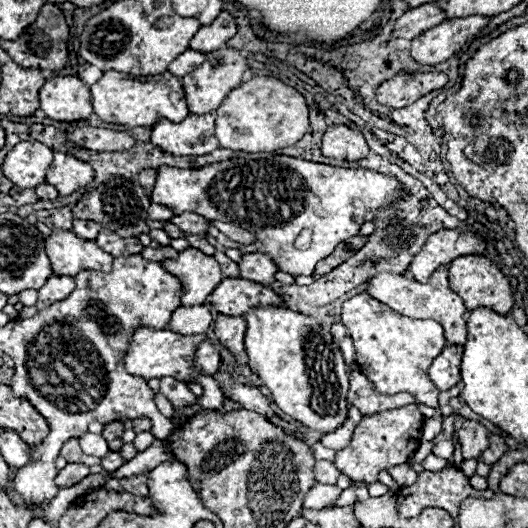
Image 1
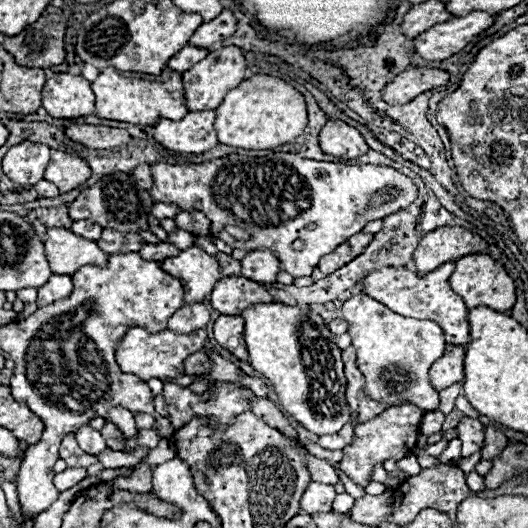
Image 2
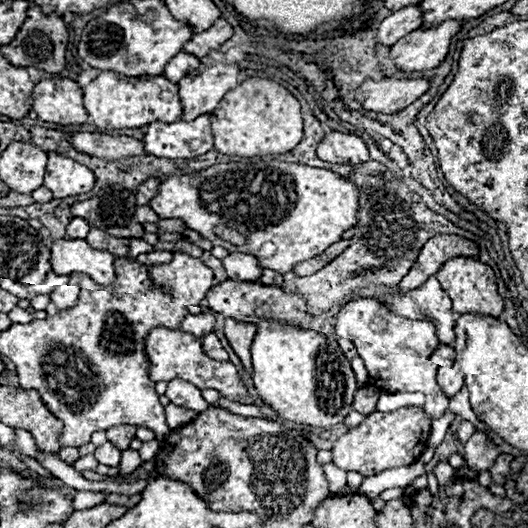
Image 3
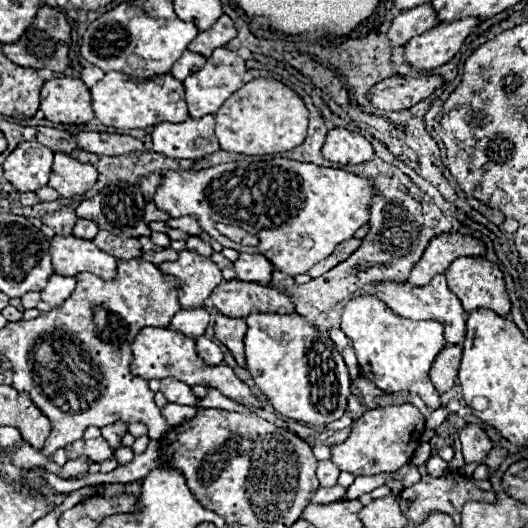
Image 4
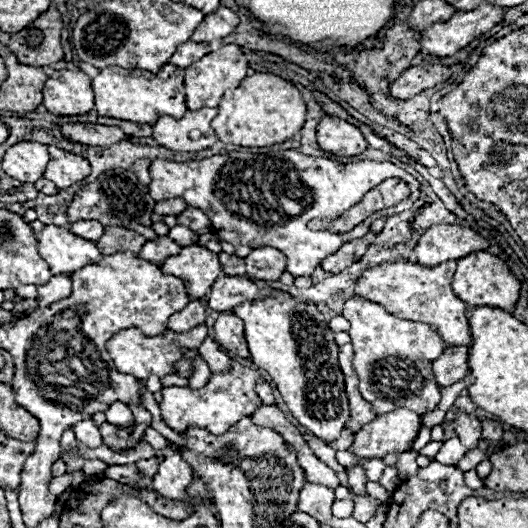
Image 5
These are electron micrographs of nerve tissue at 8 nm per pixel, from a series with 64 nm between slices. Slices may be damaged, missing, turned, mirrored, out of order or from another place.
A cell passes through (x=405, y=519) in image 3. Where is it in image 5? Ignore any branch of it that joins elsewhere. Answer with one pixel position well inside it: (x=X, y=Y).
(x=364, y=508)

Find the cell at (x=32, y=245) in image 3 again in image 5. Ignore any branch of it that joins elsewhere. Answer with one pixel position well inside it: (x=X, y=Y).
(x=3, y=245)

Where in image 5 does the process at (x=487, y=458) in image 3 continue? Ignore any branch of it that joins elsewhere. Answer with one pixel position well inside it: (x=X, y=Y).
(x=468, y=426)

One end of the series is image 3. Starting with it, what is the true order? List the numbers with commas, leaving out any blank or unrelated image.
3, 4, 1, 2, 5

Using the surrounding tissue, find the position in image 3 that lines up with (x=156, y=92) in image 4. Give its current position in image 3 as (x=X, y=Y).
(x=149, y=91)

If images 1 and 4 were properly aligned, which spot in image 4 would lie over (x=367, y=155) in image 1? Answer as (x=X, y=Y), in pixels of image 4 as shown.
(x=367, y=155)

